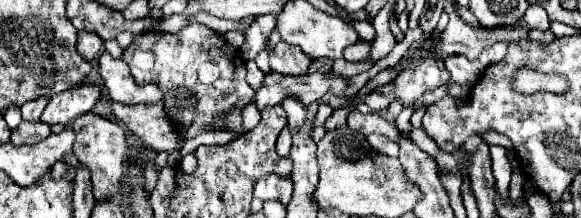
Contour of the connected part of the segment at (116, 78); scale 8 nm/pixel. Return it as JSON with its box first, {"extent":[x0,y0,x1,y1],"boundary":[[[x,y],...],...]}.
{"extent":[99,51,163,105],"boundary":[[[107,51],[99,57],[99,73],[113,101],[125,105],[155,105],[163,101],[163,91],[157,85],[137,85],[129,73],[129,67],[111,57]]]}

